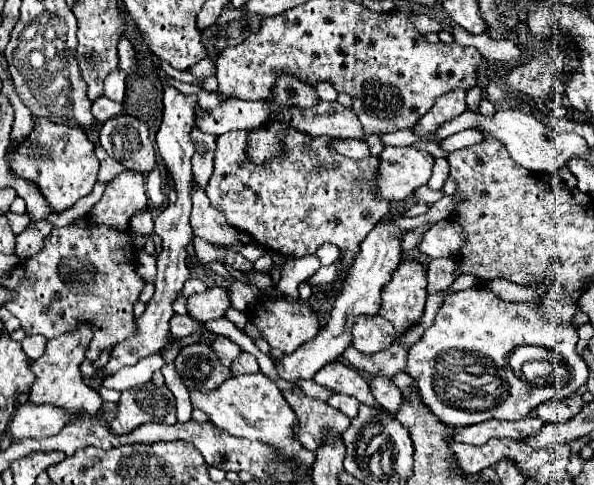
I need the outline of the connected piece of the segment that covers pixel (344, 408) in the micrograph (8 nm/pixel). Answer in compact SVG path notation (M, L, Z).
M335 393L335 395L331 395L331 397L327 399L327 403L329 403L333 409L341 411L343 415L347 415L349 419L353 419L353 417L357 415L357 411L359 411L359 403L357 403L357 399L353 399L353 397L349 397L349 395Z

